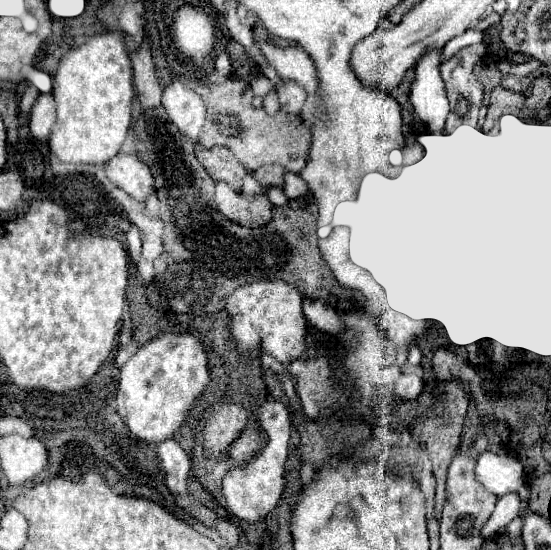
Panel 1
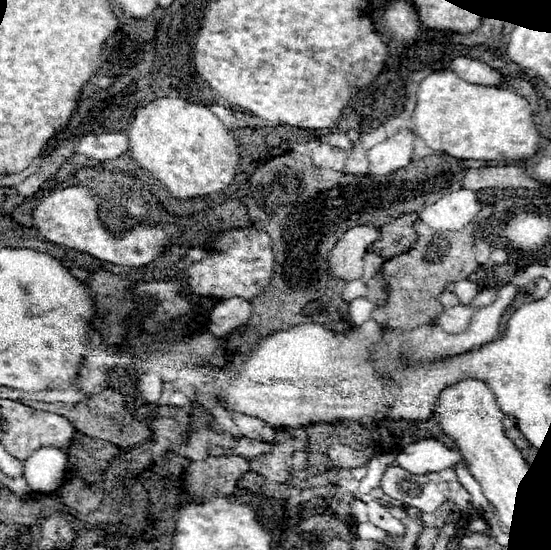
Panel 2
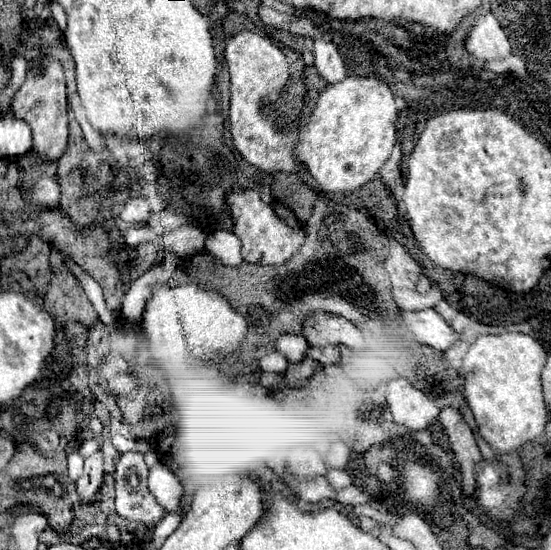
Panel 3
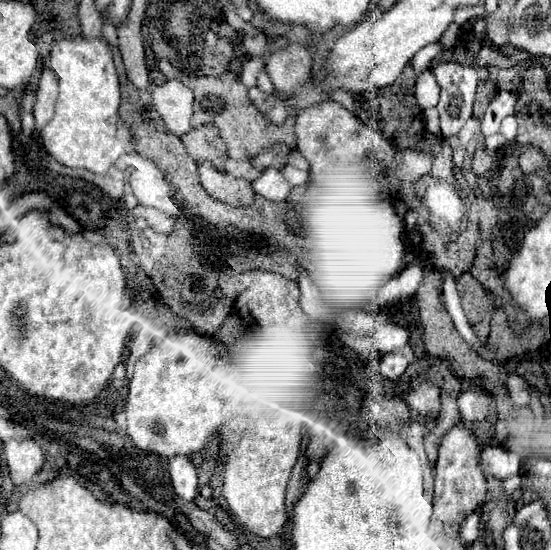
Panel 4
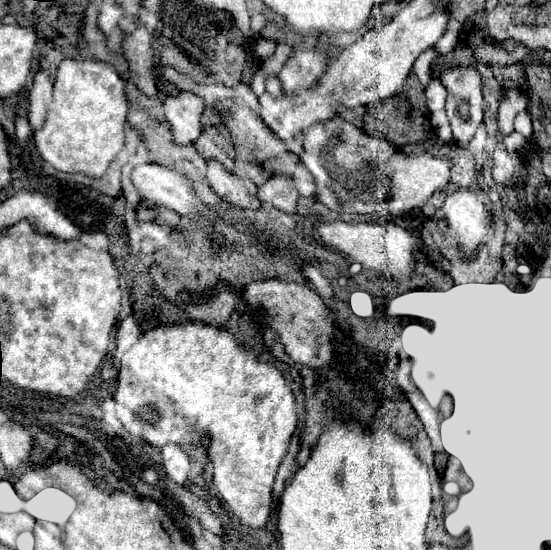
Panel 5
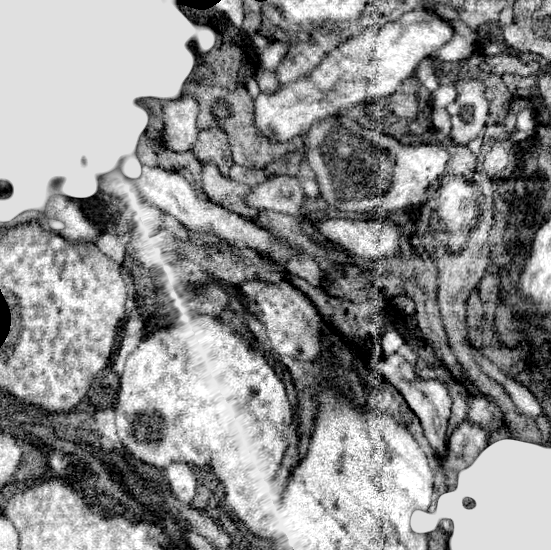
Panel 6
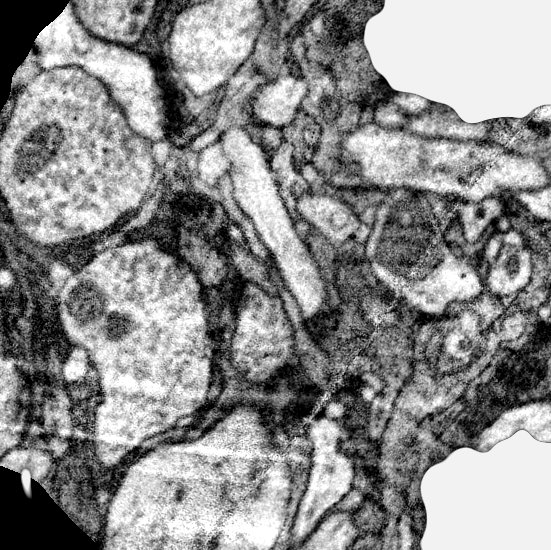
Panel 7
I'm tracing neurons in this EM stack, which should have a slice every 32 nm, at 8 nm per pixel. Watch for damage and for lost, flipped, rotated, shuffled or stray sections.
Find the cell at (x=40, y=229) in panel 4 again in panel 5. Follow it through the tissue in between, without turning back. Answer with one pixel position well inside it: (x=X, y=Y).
(x=37, y=312)

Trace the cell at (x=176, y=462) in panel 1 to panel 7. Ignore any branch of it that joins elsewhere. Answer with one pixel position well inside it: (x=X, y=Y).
(x=78, y=365)

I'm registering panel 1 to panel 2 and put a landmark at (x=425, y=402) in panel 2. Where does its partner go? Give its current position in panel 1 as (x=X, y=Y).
(x=378, y=107)

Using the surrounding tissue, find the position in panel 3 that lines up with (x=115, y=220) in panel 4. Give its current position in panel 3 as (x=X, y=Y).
(x=449, y=291)

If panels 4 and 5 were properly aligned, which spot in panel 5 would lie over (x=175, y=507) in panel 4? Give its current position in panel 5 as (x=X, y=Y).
(x=167, y=491)

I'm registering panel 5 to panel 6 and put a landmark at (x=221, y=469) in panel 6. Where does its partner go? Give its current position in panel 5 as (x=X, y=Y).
(x=212, y=454)

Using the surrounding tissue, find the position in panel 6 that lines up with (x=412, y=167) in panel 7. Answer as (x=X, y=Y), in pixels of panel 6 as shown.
(x=315, y=103)

